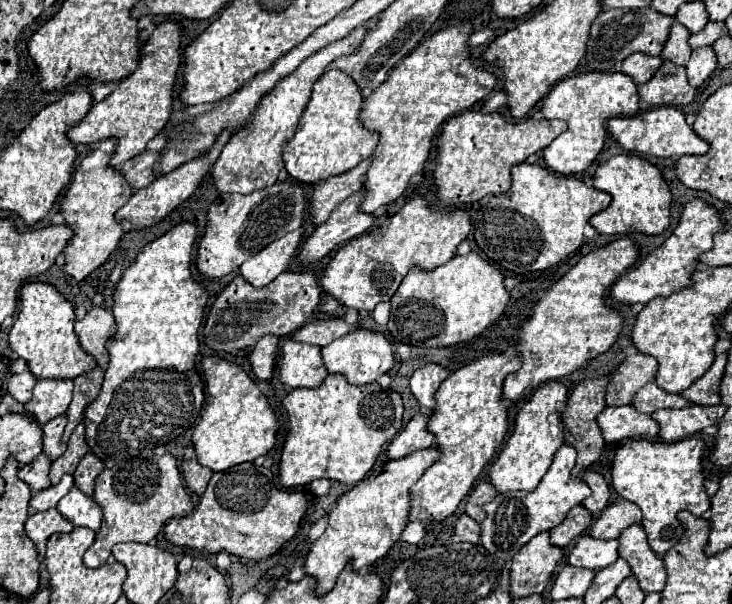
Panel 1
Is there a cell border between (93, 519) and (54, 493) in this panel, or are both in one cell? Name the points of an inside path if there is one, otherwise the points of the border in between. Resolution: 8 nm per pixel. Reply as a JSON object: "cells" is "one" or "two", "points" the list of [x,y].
{"cells":"two","points":[[57,507],[62,497],[65,497],[66,493],[75,484]]}

